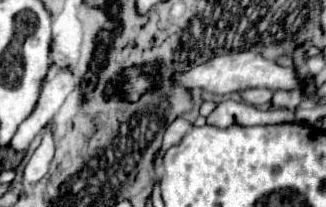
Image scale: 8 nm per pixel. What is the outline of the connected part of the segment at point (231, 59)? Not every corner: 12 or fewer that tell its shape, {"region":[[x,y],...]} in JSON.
{"region":[[253,51],[213,57],[173,81],[215,95],[291,91],[293,67]]}

